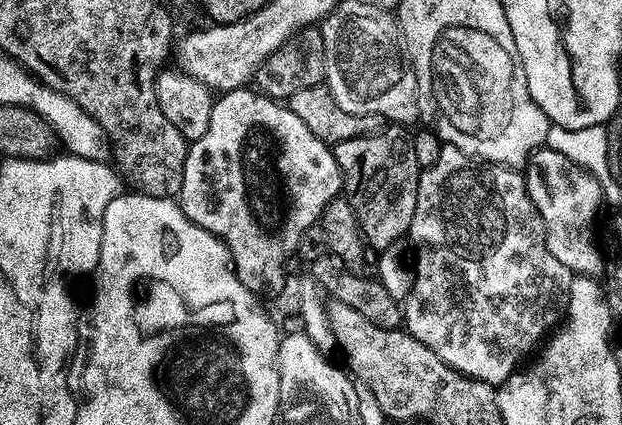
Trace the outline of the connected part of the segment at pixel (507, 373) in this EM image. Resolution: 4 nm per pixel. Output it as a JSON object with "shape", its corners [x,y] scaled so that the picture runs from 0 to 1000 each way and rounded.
{"shape":[[[712,339],[707,374],[701,374],[701,384],[695,384],[695,393],[674,405],[669,506],[662,506],[656,567],[662,579],[667,666],[658,699],[650,708],[650,772],[654,784],[675,798],[675,807],[682,807],[682,816],[688,816],[688,826],[695,826],[715,859],[725,859],[736,878],[744,878],[749,887],[764,887],[767,896],[781,896],[796,911],[805,906],[834,866],[833,847],[859,809],[863,814],[910,744],[916,678],[924,645],[913,628],[907,628],[907,619],[900,619],[900,609],[894,609],[894,600],[887,600],[887,591],[881,591],[868,496],[863,494],[849,459],[844,414],[831,395],[793,384],[764,384],[749,362],[738,355],[732,341]]]}

